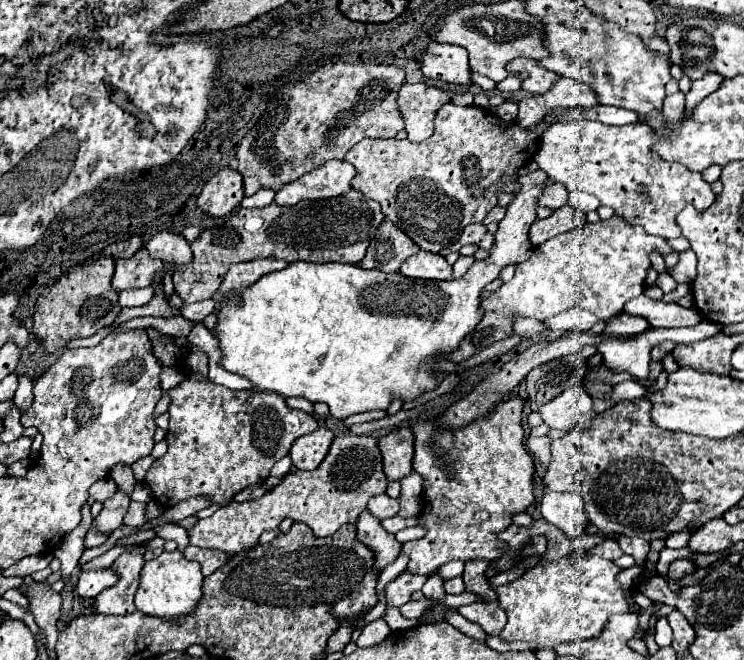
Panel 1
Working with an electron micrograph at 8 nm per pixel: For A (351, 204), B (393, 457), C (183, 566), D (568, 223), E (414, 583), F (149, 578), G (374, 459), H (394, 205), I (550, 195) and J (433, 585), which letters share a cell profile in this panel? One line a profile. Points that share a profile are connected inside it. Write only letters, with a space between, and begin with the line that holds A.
A
B
C F
D
E
G
H
I
J

